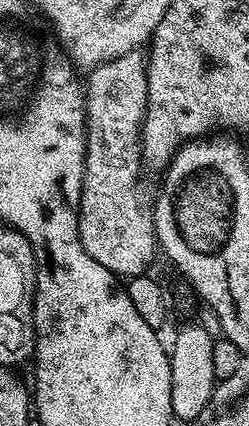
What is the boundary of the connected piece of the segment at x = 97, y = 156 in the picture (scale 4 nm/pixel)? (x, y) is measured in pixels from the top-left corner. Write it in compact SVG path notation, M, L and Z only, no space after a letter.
M138 53L128 55L118 55L114 59L107 59L105 63L98 64L89 72L90 80L84 83L84 106L86 108L86 156L82 162L82 185L80 194L77 196L76 210L78 213L78 238L82 241L82 248L85 249L97 263L104 265L108 270L113 271L115 276L129 277L131 275L147 274L150 262L154 259L156 252L156 240L152 230L152 223L149 218L142 216L142 211L138 205L138 139L140 143L140 130L144 119L146 108L146 69L144 59Z

